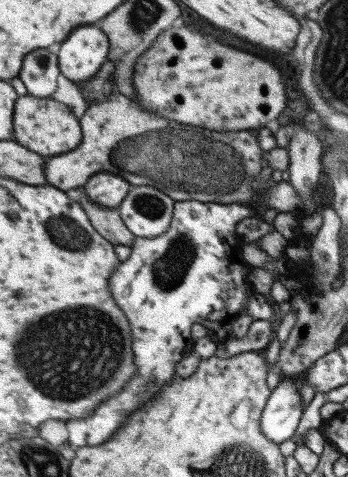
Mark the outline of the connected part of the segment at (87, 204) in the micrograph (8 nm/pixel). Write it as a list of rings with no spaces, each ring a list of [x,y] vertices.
[[[78,187],[78,204],[88,217],[88,222],[104,240],[112,245],[123,244],[130,248],[135,236],[127,231],[116,208],[101,208],[88,199],[83,187]]]

